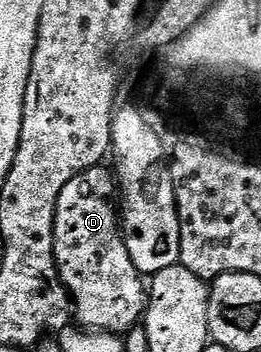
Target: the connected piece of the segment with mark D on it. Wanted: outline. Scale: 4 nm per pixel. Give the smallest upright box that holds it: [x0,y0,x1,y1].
[54,166,148,334]

